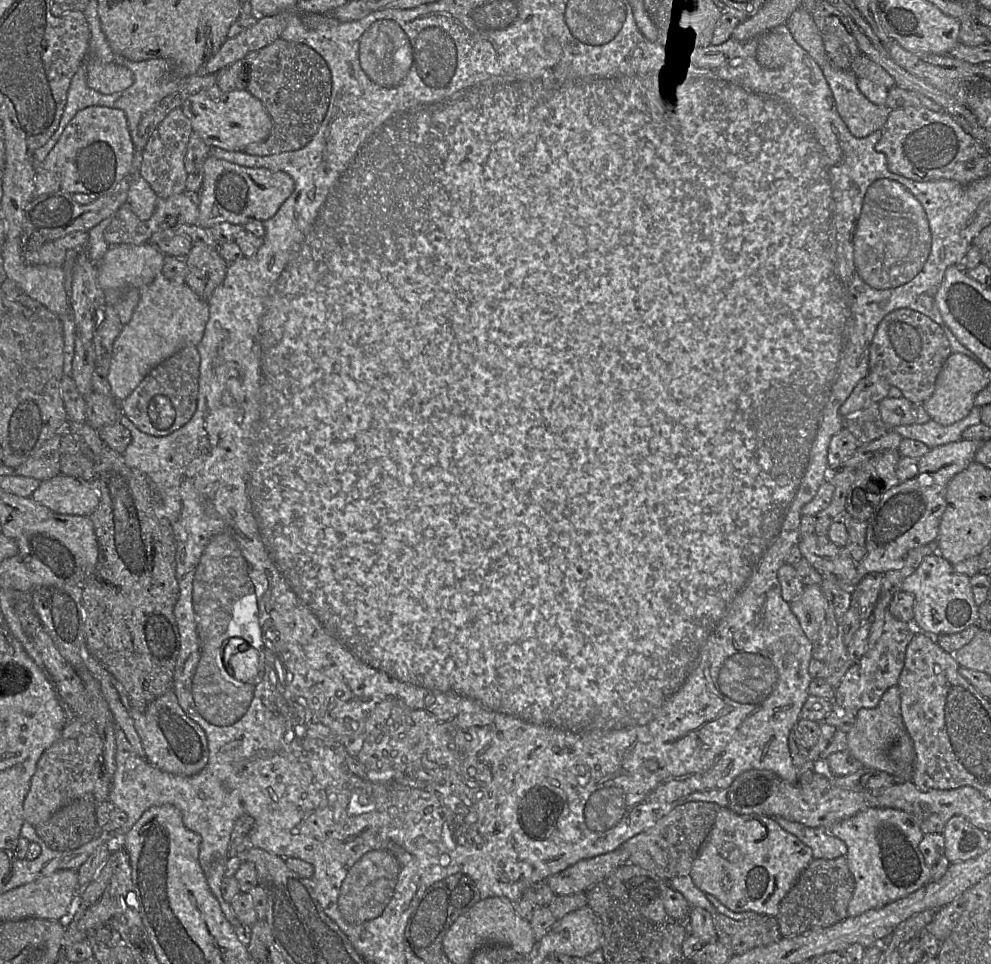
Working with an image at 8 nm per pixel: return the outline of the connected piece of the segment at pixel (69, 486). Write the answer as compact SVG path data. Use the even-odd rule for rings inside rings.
M61 474L41 481L30 497L59 514L89 516L99 504L99 494L90 483Z

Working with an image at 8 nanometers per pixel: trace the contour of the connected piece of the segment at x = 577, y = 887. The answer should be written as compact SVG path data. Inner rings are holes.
M624 848L583 859L565 870L549 876L545 883L556 896L585 893L612 872L628 863L629 852Z

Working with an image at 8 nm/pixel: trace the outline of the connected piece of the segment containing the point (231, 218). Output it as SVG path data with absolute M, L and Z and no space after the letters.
M208 155L204 161L204 178L200 191L196 194L199 216L197 225L210 229L212 226L229 222L242 227L251 221L265 221L275 215L281 205L291 196L294 190L293 179L285 172L271 171L267 168L250 168L224 159Z

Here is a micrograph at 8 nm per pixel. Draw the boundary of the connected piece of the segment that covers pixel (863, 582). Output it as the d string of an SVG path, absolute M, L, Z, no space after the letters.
M870 573L863 576L851 589L851 607L854 608L861 620L871 619L882 587L884 573Z

